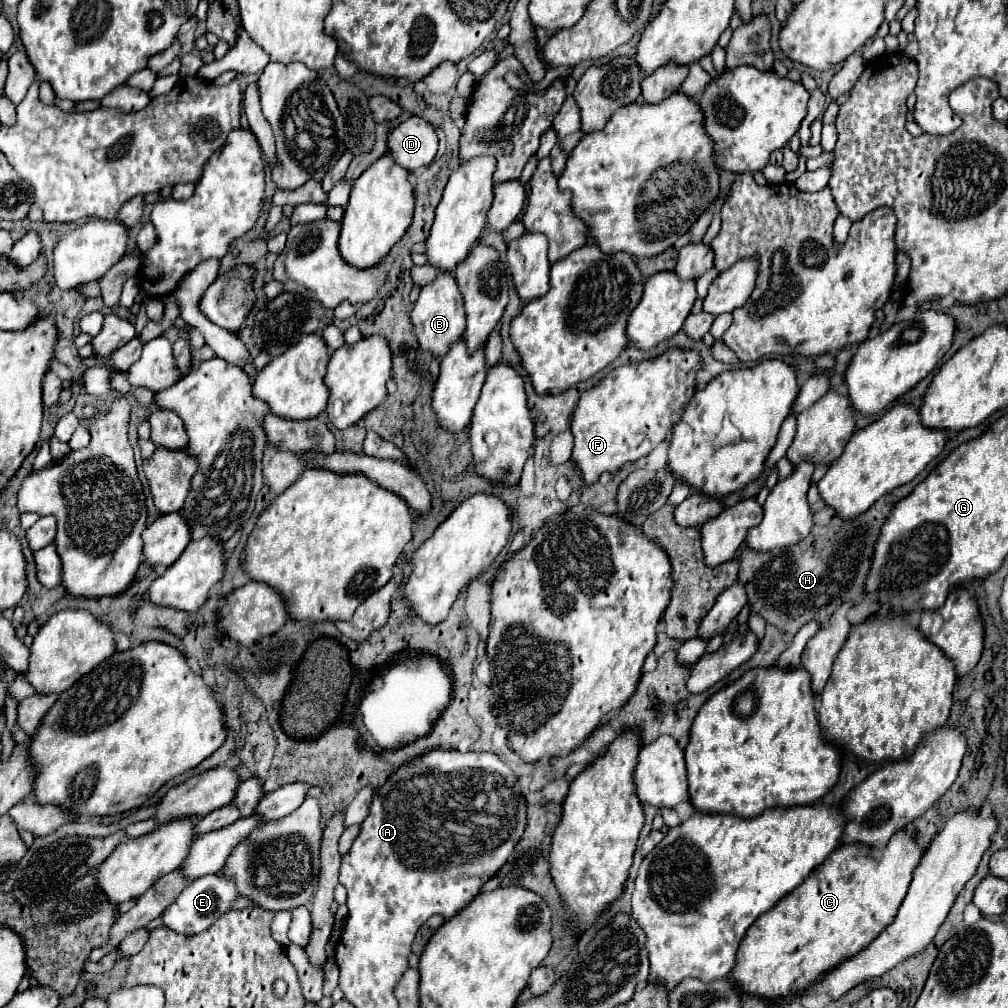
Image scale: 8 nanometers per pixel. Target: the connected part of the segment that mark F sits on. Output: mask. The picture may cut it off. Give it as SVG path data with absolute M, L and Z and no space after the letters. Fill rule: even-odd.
M668 349L656 359L616 367L596 387L592 387L580 397L570 423L570 431L574 435L572 461L580 469L586 485L596 483L602 473L612 473L626 463L634 463L640 457L646 457L660 441L666 439L666 435L672 431L672 425L680 419L684 403L688 403L696 393L694 383L698 369L700 369L700 355L696 351Z

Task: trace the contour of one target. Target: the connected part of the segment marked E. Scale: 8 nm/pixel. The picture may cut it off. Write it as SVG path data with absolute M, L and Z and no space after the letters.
M216 873L216 875L206 875L200 877L192 883L188 883L182 893L176 897L176 901L172 905L168 905L162 913L162 923L164 927L182 933L182 935L196 935L204 929L208 929L218 917L222 917L226 911L230 911L232 901L238 899L238 891L236 885L232 881L228 881L224 875Z

